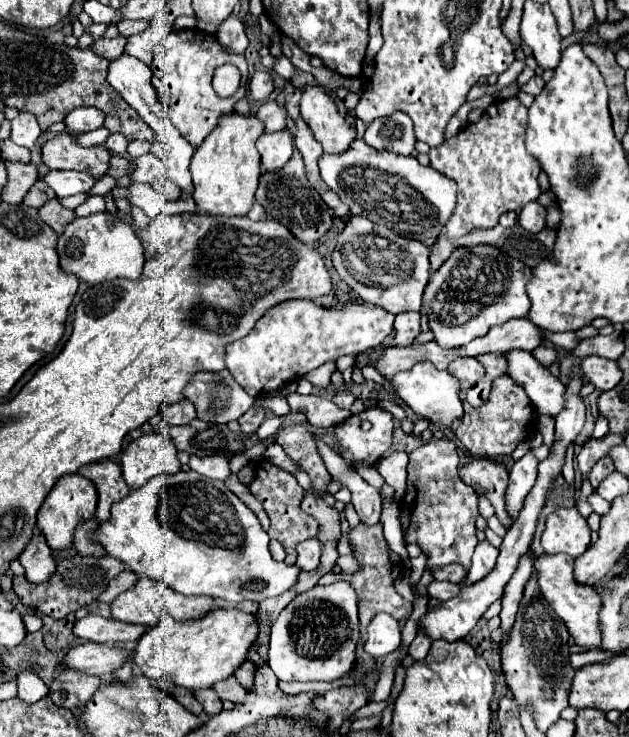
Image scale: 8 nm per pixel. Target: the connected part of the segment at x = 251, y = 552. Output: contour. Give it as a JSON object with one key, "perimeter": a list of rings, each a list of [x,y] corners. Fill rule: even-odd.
{"perimeter":[[[180,470],[172,476],[160,474],[148,480],[142,488],[132,490],[124,500],[112,506],[112,516],[108,522],[100,524],[96,542],[106,548],[108,556],[118,558],[138,576],[144,574],[152,580],[160,580],[182,594],[222,598],[234,604],[242,600],[262,602],[266,598],[276,598],[292,590],[302,572],[298,566],[272,560],[268,552],[268,534],[262,530],[256,514],[230,492],[224,482],[204,480],[194,470]]]}

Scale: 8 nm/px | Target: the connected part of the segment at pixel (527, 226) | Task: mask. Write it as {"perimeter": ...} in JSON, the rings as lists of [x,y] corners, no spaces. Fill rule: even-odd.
{"perimeter":[[[534,200],[522,208],[518,222],[528,232],[540,232],[546,228],[546,208]]]}

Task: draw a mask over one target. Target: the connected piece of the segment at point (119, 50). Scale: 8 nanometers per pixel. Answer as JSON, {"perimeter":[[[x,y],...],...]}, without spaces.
{"perimeter":[[[118,36],[114,40],[96,38],[94,44],[92,44],[92,52],[96,56],[100,56],[100,58],[106,58],[110,62],[110,60],[116,60],[118,56],[124,54],[124,46],[126,46],[126,38],[124,36]]]}

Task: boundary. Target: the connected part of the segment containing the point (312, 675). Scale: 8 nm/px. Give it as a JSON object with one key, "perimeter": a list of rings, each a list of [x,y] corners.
{"perimeter":[[[350,582],[314,586],[298,594],[272,626],[268,644],[268,662],[278,680],[298,682],[334,682],[350,674],[358,634],[358,596]]]}

